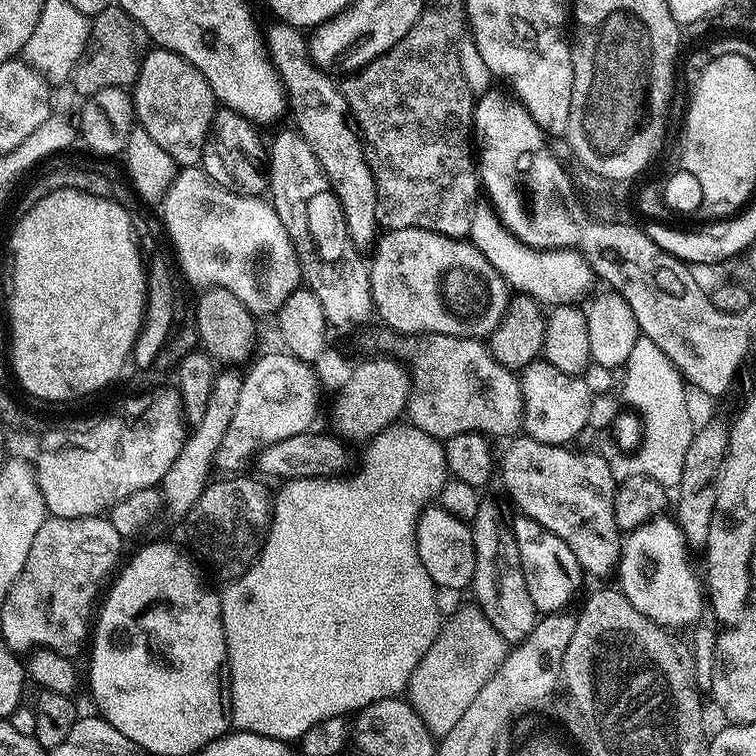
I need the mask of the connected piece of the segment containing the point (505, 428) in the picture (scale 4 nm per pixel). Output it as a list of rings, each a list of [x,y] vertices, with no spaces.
[[[433,335],[429,340],[411,375],[412,393],[406,409],[411,427],[441,442],[463,432],[483,432],[489,438],[515,437],[521,431],[524,414],[519,375],[503,368],[483,339]]]

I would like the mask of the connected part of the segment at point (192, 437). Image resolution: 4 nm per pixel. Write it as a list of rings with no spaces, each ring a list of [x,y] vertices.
[[[217,371],[210,386],[210,399],[206,401],[206,415],[202,422],[198,422],[187,433],[182,450],[178,458],[174,458],[174,466],[166,470],[162,481],[162,491],[166,501],[167,511],[187,514],[198,502],[198,498],[210,483],[210,475],[214,470],[216,450],[222,442],[222,434],[226,432],[226,426],[230,426],[230,418],[234,416],[234,409],[238,406],[238,394],[242,394],[242,382],[244,376],[236,372]]]

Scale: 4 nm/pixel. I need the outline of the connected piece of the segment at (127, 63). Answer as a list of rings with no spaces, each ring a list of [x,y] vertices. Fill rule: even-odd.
[[[111,6],[91,17],[88,25],[88,38],[84,41],[84,52],[72,68],[70,85],[81,97],[93,96],[98,90],[124,88],[136,83],[136,75],[145,52],[149,51],[150,41],[146,30],[126,10]]]

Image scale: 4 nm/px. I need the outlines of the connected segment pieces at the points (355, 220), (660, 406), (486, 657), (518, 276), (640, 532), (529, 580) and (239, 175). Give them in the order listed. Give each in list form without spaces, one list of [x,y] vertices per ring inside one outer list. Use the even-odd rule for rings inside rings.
[[[272,22],[268,30],[263,33],[264,42],[268,50],[268,56],[275,66],[280,81],[284,83],[284,94],[287,107],[290,109],[290,116],[296,119],[295,131],[306,138],[310,150],[318,158],[322,170],[328,179],[328,187],[331,195],[336,195],[336,200],[340,203],[340,208],[344,211],[343,227],[348,230],[348,237],[352,239],[357,248],[367,249],[378,236],[378,225],[376,223],[376,187],[372,178],[372,172],[368,169],[368,160],[364,157],[364,144],[360,139],[359,131],[354,127],[350,119],[348,103],[346,98],[340,93],[337,81],[332,81],[327,71],[319,68],[312,60],[311,50],[308,48],[308,36],[301,29],[293,24],[283,22]]]
[[[639,335],[635,337],[624,366],[624,378],[620,380],[620,388],[622,384],[622,396],[627,401],[626,404],[637,411],[640,419],[642,419],[642,427],[644,435],[639,448],[631,454],[625,454],[618,450],[605,449],[603,454],[608,460],[612,477],[617,482],[630,477],[650,476],[655,481],[663,485],[665,488],[679,487],[682,478],[683,463],[686,462],[687,447],[693,441],[693,434],[696,431],[696,425],[692,418],[692,412],[688,404],[688,396],[686,394],[686,382],[680,371],[670,363],[666,358],[666,354],[658,349],[645,336]]]
[[[471,607],[458,613],[449,624],[447,621],[447,629],[437,636],[430,650],[426,650],[406,689],[408,703],[437,738],[454,730],[458,718],[466,714],[470,702],[478,698],[478,690],[482,690],[485,682],[496,673],[510,651],[509,645],[490,626],[479,607]]]
[[[478,206],[474,210],[468,236],[471,244],[483,254],[484,261],[504,280],[509,289],[532,296],[542,306],[554,309],[563,304],[579,305],[593,291],[593,270],[579,252],[571,249],[541,250],[526,246],[505,228],[503,220],[491,206]]]
[[[666,514],[652,517],[621,541],[616,567],[620,591],[640,614],[670,630],[693,627],[704,614],[706,600],[702,580],[688,551],[690,545],[684,532],[675,519]]]
[[[523,514],[511,517],[510,527],[514,534],[514,542],[518,542],[518,558],[522,558],[522,574],[526,574],[526,590],[530,590],[530,598],[534,601],[537,613],[556,614],[567,606],[576,590],[578,580],[582,577],[582,569],[578,558],[574,558],[574,550],[558,538],[546,526],[534,522],[534,518]]]
[[[217,107],[200,159],[204,172],[215,184],[243,196],[260,196],[268,187],[266,148],[260,145],[260,136],[252,126],[251,119],[229,108]]]

